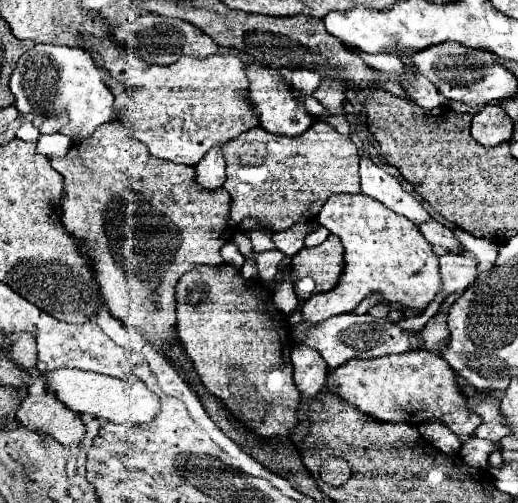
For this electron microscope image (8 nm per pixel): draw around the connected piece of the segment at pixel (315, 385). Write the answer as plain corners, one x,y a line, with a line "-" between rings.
296,344
290,358
294,366
294,384
300,394
304,394
306,398
316,396
324,388
328,376
328,368
322,356
312,348

